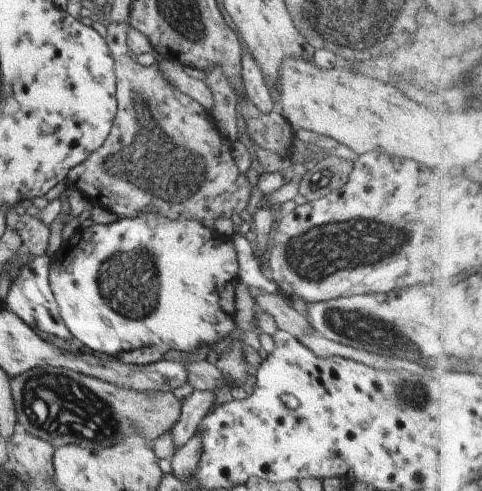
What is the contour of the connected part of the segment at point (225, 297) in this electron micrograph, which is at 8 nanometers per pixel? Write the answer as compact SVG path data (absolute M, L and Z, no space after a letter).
M141 212L138 215L133 216L133 218L129 218L128 216L123 219L117 219L115 222L106 225L100 224L91 224L91 226L87 227L79 227L78 230L69 238L69 241L66 243L63 242L62 247L59 249L58 253L54 254L54 257L50 260L50 271L49 271L49 282L51 286L51 290L56 298L56 303L58 304L58 309L60 310L61 318L63 318L67 328L71 331L71 334L80 340L84 346L87 346L88 351L95 352L95 354L105 354L105 356L115 357L119 356L119 354L124 352L129 352L142 346L158 346L159 352L161 354L165 354L169 350L177 350L179 352L187 352L189 354L197 352L203 345L206 346L214 346L217 343L223 341L230 332L234 329L236 322L234 321L234 314L236 313L236 306L235 306L235 294L234 289L239 283L239 266L237 260L237 252L235 252L235 244L234 241L231 240L229 235L223 235L218 233L215 229L211 229L207 227L198 220L193 219L169 219L165 218L165 216L161 216L161 214L155 214L153 212Z

